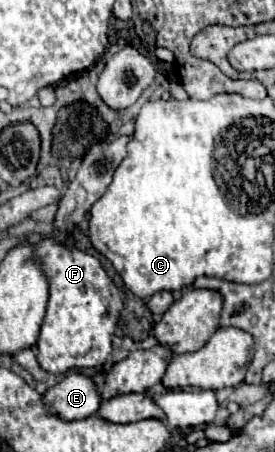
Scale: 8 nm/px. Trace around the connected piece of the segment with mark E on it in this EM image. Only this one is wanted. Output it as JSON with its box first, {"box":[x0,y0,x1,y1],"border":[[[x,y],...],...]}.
{"box":[44,373,102,421],"border":[[[70,373],[64,381],[44,393],[44,405],[48,411],[68,421],[96,415],[102,401],[94,379],[82,373]]]}

